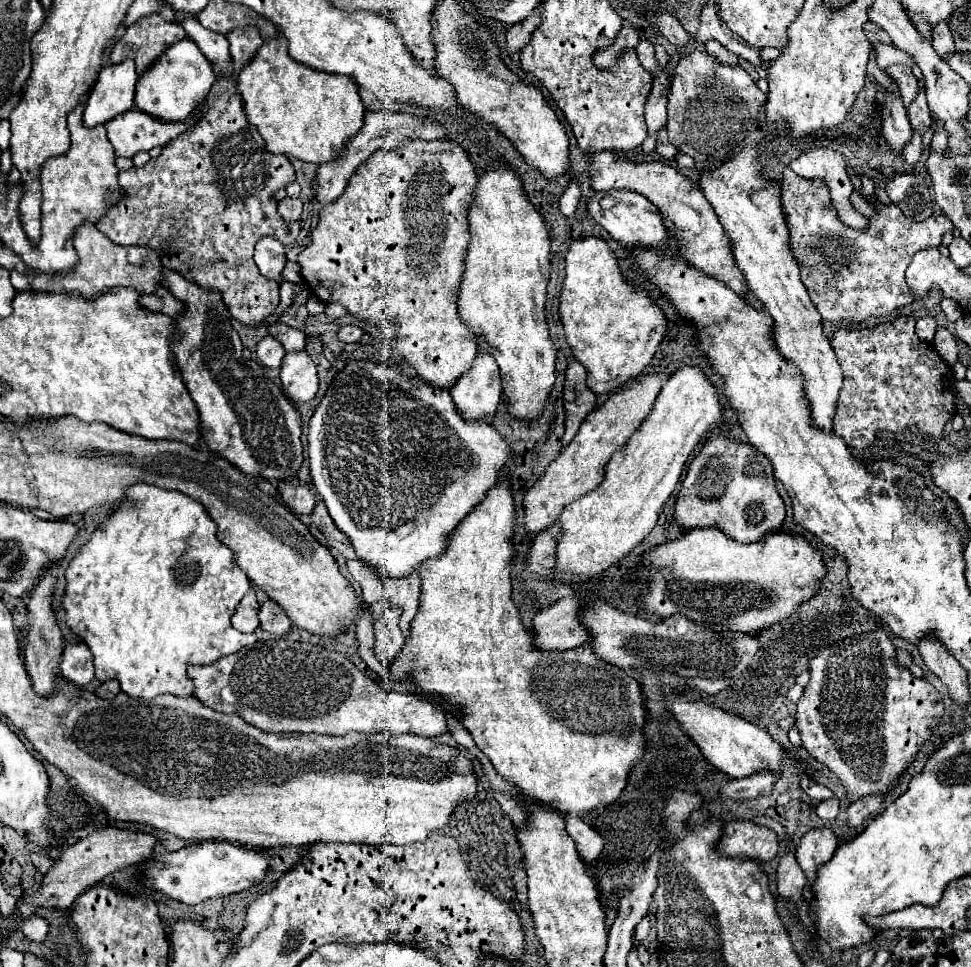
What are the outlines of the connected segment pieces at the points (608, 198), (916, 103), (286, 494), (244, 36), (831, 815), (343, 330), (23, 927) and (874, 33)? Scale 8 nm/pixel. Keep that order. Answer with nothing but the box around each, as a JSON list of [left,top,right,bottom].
[[587,190,667,246],[907,84,931,134],[277,482,315,514],[227,26,263,72],[817,798,839,820],[337,326,363,344],[17,916,48,942],[865,22,891,44]]

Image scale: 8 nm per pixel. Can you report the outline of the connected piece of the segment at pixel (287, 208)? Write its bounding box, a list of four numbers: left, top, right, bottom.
[277,198,303,222]

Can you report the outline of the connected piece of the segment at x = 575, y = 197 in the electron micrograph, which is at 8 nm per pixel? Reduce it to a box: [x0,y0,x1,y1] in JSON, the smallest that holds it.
[559,182,581,216]

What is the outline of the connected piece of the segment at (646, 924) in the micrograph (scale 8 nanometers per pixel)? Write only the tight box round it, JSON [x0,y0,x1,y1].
[633,918,651,942]

